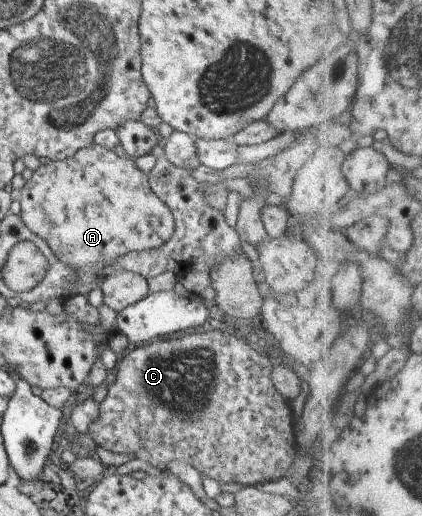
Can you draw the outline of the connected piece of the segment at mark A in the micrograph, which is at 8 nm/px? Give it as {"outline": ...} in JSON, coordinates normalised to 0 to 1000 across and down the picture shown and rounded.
{"outline":[[[225,277],[185,289],[149,312],[114,314],[76,331],[73,343],[47,366],[43,386],[47,422],[69,448],[90,455],[118,479],[147,512],[180,525],[180,545],[164,548],[168,578],[180,570],[204,574],[239,543],[246,517],[301,488],[346,484],[386,475],[412,450],[412,421],[351,360],[351,343],[296,298],[280,306],[268,291]]]}

